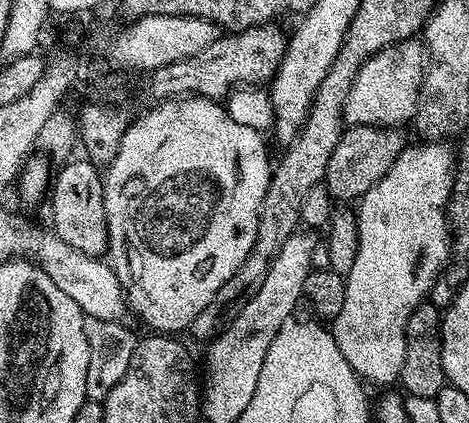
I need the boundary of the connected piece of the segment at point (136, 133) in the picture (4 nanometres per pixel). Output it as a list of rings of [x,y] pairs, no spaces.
[[[184,97],[182,99],[168,99],[160,102],[156,111],[148,113],[144,119],[139,119],[128,126],[125,137],[119,146],[117,157],[113,157],[106,177],[103,181],[103,196],[105,197],[105,217],[107,218],[107,250],[109,262],[115,270],[115,275],[125,292],[126,302],[148,323],[150,330],[155,333],[186,332],[191,322],[206,307],[209,307],[217,297],[217,293],[231,277],[241,269],[245,257],[255,244],[257,237],[257,221],[259,210],[265,201],[265,195],[271,184],[273,159],[267,156],[267,143],[262,134],[249,125],[237,125],[233,117],[229,117],[226,106],[214,99],[202,97]]]

